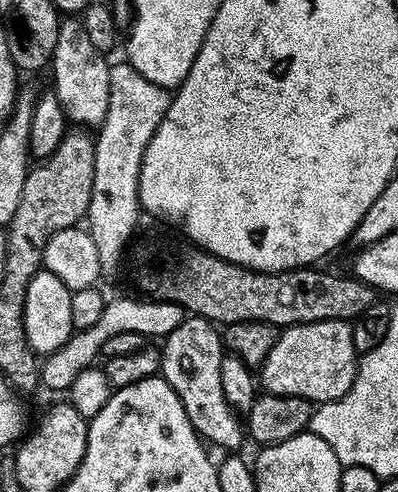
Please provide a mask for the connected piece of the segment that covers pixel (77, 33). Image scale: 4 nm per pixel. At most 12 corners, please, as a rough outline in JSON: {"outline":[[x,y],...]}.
{"outline":[[61,19],[50,65],[65,116],[92,130],[110,97],[105,53]]}

